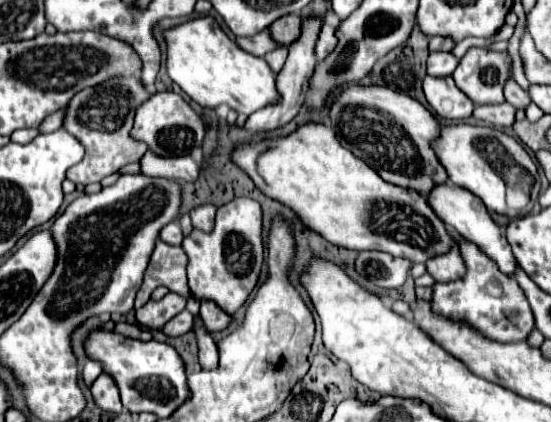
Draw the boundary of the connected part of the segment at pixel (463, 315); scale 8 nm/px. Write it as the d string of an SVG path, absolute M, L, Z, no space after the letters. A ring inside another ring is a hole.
M460 240L460 252L468 272L460 280L434 284L434 296L432 296L434 310L454 320L468 320L482 334L498 342L526 340L528 334L534 330L534 314L514 276L502 274L496 262L468 240ZM508 304L510 304L510 310L508 310Z

